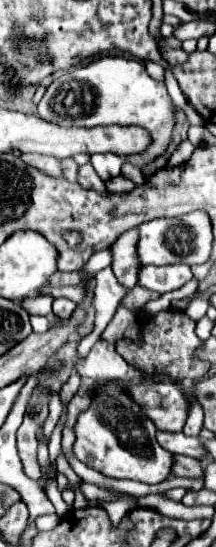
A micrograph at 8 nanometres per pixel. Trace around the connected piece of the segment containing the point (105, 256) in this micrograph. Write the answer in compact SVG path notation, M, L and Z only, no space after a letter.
M107 247L107 249L101 249L101 251L93 253L93 255L89 257L87 265L85 265L85 275L93 277L97 271L105 269L107 265L111 265L111 259L113 259L113 257L111 257L111 247Z

